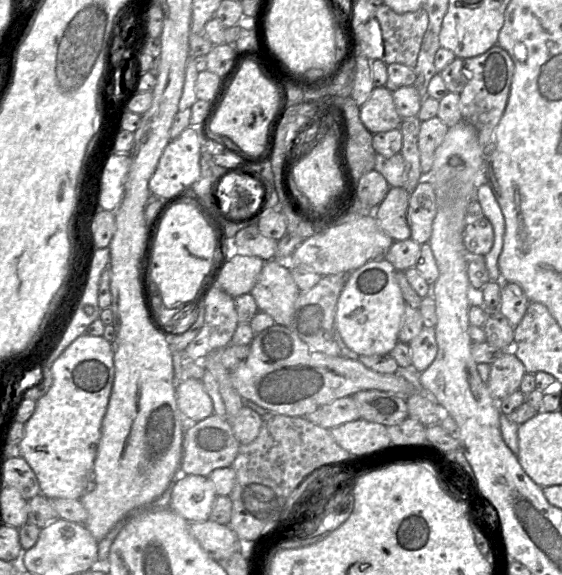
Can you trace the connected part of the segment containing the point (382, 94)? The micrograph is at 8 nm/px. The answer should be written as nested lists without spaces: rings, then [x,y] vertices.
[[[384,87],[374,88],[369,99],[360,107],[360,119],[373,135],[399,128],[399,116],[392,92]]]

